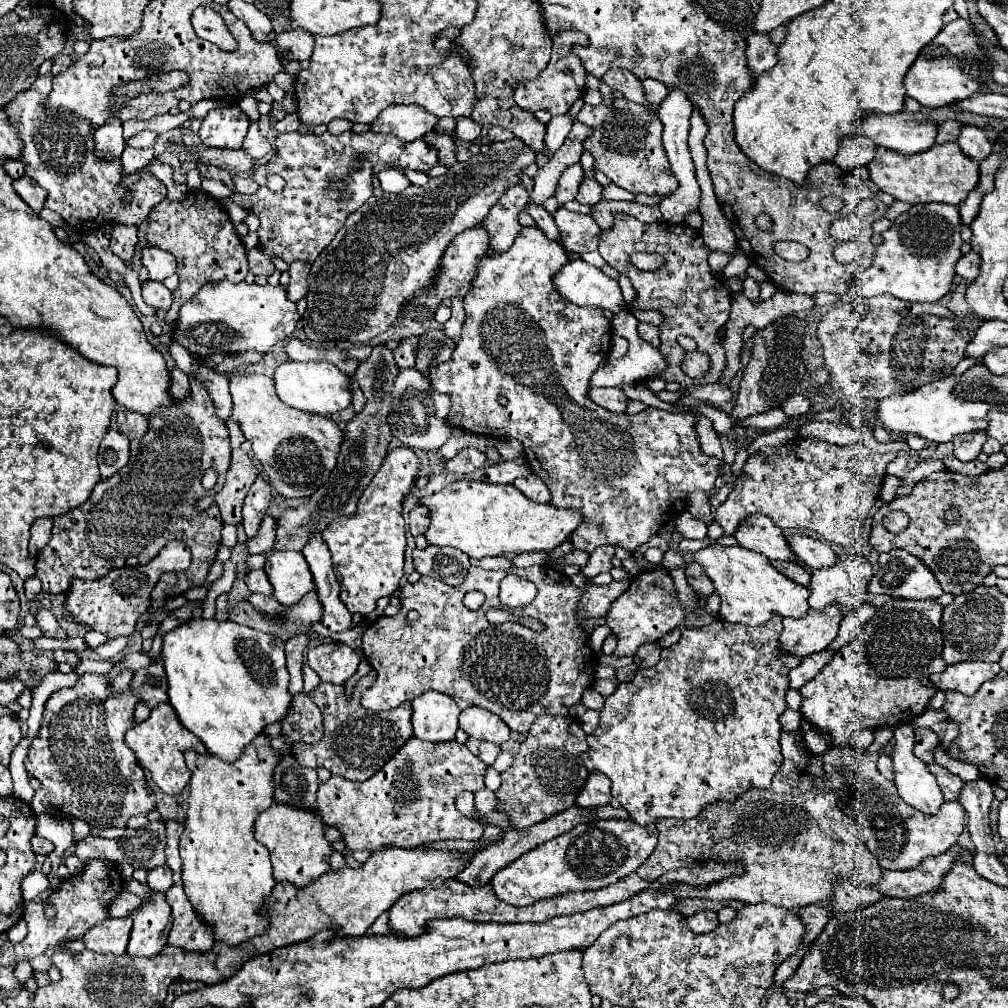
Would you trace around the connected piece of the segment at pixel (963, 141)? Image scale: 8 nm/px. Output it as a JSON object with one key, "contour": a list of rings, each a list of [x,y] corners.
{"contour":[[[962,127],[958,145],[962,153],[974,161],[982,161],[992,153],[992,143],[986,139],[986,135],[978,127]]]}

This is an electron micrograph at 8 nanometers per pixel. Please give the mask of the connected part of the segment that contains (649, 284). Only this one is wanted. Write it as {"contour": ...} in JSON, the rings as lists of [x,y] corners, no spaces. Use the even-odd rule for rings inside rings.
{"contour":[[[616,213],[616,223],[610,231],[604,231],[600,235],[600,255],[602,259],[612,265],[618,273],[628,275],[632,285],[638,291],[638,299],[632,305],[632,309],[654,309],[660,311],[664,321],[660,325],[660,351],[666,357],[668,367],[662,371],[662,379],[664,381],[676,381],[682,387],[690,387],[690,385],[706,385],[706,383],[714,383],[722,377],[722,371],[726,367],[726,357],[724,357],[724,349],[718,341],[718,331],[724,327],[724,323],[728,321],[728,313],[730,313],[730,291],[726,289],[724,281],[720,281],[718,277],[714,277],[710,273],[710,265],[708,265],[708,255],[710,249],[706,249],[700,231],[680,223],[640,223],[638,219],[634,219],[628,213]],[[634,251],[650,251],[650,253],[660,253],[666,263],[662,269],[658,271],[638,271],[634,265],[630,265],[628,255],[632,255]],[[678,335],[688,335],[698,343],[698,349],[710,355],[712,361],[712,369],[702,377],[702,379],[690,379],[682,373],[680,369],[680,361],[684,357],[684,351],[678,345]]]}

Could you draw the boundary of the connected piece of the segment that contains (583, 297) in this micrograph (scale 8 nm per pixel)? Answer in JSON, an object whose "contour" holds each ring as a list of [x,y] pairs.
{"contour":[[[582,259],[564,265],[562,271],[556,273],[554,285],[558,293],[562,293],[562,297],[572,301],[574,305],[600,307],[614,315],[626,309],[618,281]]]}

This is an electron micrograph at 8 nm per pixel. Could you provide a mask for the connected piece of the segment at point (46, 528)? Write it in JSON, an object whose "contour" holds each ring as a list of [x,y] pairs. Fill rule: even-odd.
{"contour":[[[42,517],[42,519],[34,521],[32,537],[30,537],[30,545],[28,545],[28,551],[32,557],[38,555],[38,549],[42,549],[42,545],[46,545],[46,541],[50,541],[50,531],[52,531],[52,517]]]}

